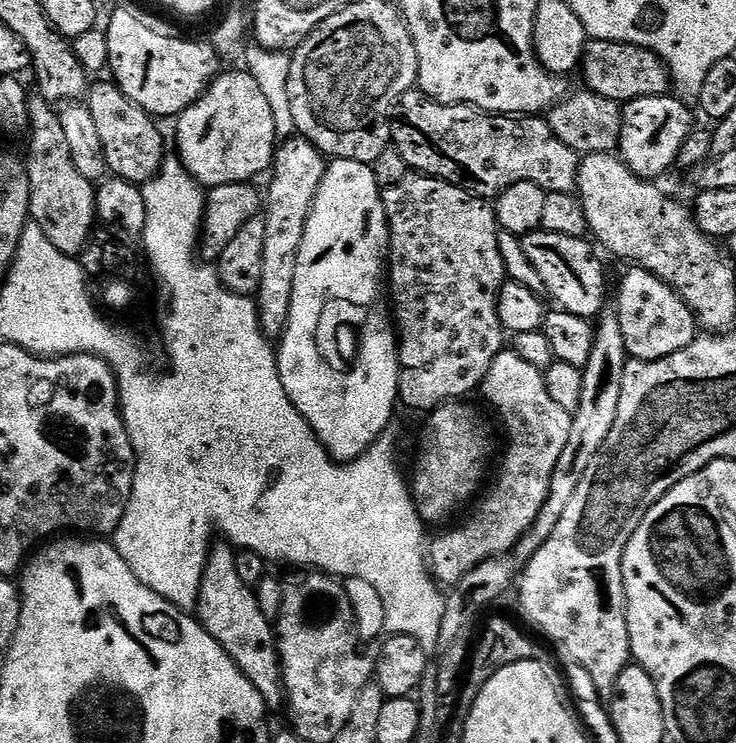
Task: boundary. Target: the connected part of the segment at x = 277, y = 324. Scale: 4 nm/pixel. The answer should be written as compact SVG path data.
M288 138L277 147L276 159L270 169L272 180L266 189L266 203L262 208L262 215L266 222L266 243L262 249L262 286L254 299L256 313L260 316L260 328L272 342L279 341L288 328L290 306L294 294L294 270L298 266L298 250L302 246L302 234L306 234L306 222L312 212L312 204L322 186L325 167L324 153L319 152L309 140Z

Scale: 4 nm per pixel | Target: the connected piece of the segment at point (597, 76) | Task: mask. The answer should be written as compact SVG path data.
M589 39L579 71L584 72L583 87L587 91L596 92L602 98L621 102L651 96L667 96L674 88L672 76L668 73L668 66L662 58L658 58L642 46L613 40Z

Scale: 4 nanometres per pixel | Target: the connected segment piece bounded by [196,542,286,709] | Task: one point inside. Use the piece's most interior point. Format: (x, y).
(229, 611)

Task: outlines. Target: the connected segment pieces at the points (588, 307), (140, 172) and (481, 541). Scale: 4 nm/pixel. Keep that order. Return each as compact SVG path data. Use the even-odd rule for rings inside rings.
M537 230L522 239L522 250L530 258L530 266L538 270L542 286L557 309L583 320L592 320L605 311L604 268L596 257L597 249L587 239L566 238L566 234L550 234ZM596 251L596 252L595 252Z
M114 82L91 85L86 103L94 122L98 125L98 134L102 137L102 150L106 150L108 171L117 180L125 180L137 186L143 186L153 180L164 167L164 136L160 133L157 121L138 102L130 102L126 94Z
M505 350L498 354L484 379L483 392L504 423L508 445L504 448L496 481L488 493L485 491L479 497L480 505L473 510L472 517L427 545L426 560L431 575L437 585L448 590L460 584L479 564L509 555L532 528L548 497L550 480L566 447L566 438L570 438L572 413L562 410L550 398L541 368L530 366L516 352Z

